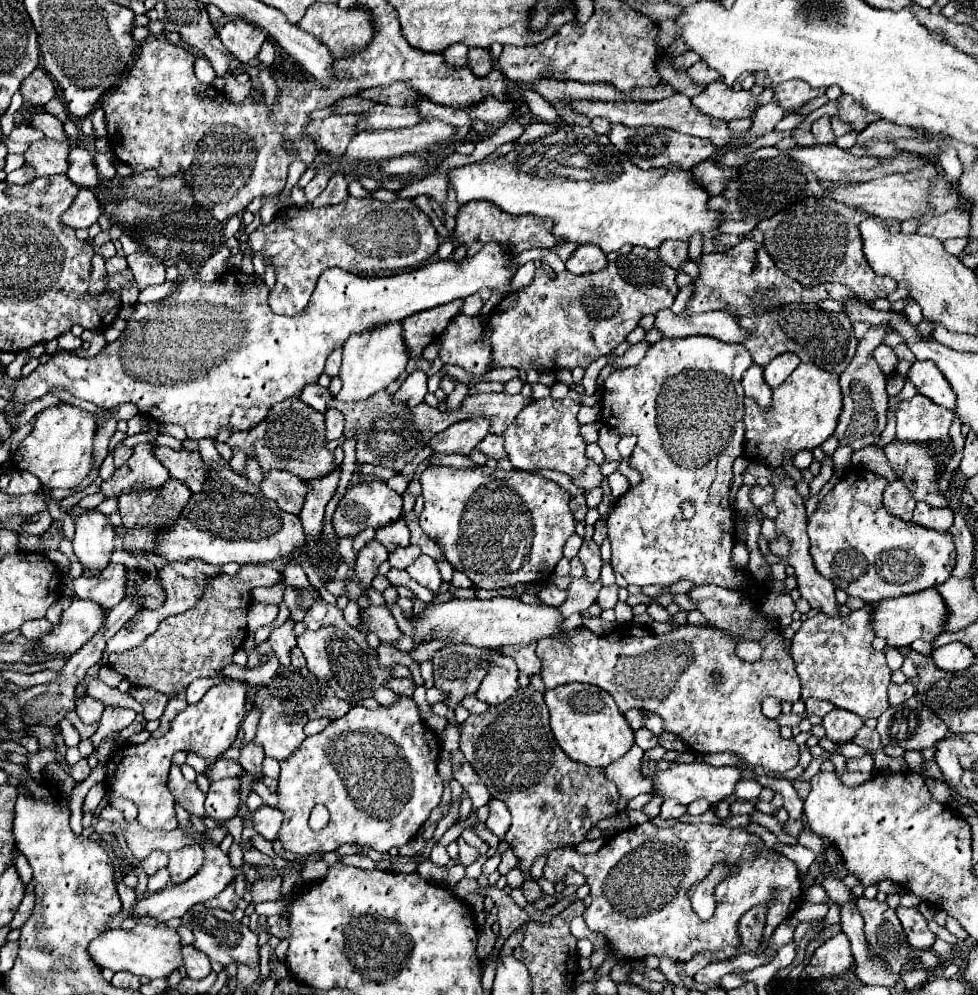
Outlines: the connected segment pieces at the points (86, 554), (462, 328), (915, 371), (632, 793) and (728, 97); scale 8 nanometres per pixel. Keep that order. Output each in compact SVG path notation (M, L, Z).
M91 509L75 517L75 537L73 551L83 567L105 569L113 553L113 525L107 515Z
M457 315L457 319L453 319L447 331L439 337L439 357L445 363L463 367L471 375L483 375L489 369L487 363L491 363L491 347L487 347L487 343L479 343L481 329L479 317Z
M915 361L907 371L907 381L911 381L917 391L941 407L955 407L955 393L951 391L947 379L933 361Z
M633 745L623 757L605 768L605 775L615 783L621 797L633 799L641 793L651 793L651 781L643 779L639 773L639 765L643 759L643 751Z
M713 81L713 83L709 83L697 97L691 99L691 103L693 103L701 113L705 113L705 115L709 115L709 117L715 117L715 119L725 119L725 121L751 117L751 115L757 111L757 95L753 95L751 91L745 91L745 89L735 91L733 87L725 85L723 81Z

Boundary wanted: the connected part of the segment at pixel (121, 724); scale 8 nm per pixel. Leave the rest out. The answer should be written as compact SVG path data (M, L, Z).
M105 709L99 721L99 729L91 737L93 747L99 747L99 743L107 737L113 737L115 733L123 731L133 723L133 711L129 709Z

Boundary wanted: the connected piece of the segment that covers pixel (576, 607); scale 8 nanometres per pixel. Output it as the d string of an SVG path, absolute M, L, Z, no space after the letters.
M575 577L567 589L565 603L559 607L563 611L563 617L589 609L597 599L599 589L601 589L601 581L589 583L587 577Z

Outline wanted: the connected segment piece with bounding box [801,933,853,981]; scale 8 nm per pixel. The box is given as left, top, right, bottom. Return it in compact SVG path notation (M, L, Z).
M839 933L833 939L825 941L819 949L815 949L811 963L801 973L801 979L817 979L823 975L839 975L845 967L853 965L853 955L849 949L849 939Z

